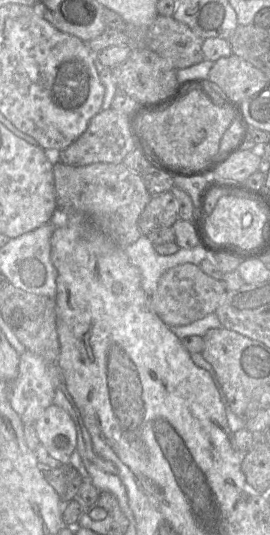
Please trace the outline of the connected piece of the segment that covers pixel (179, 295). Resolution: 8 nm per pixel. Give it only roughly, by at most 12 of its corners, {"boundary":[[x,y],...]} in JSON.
{"boundary":[[199,266],[167,270],[149,297],[169,327],[214,313],[226,289]]}

